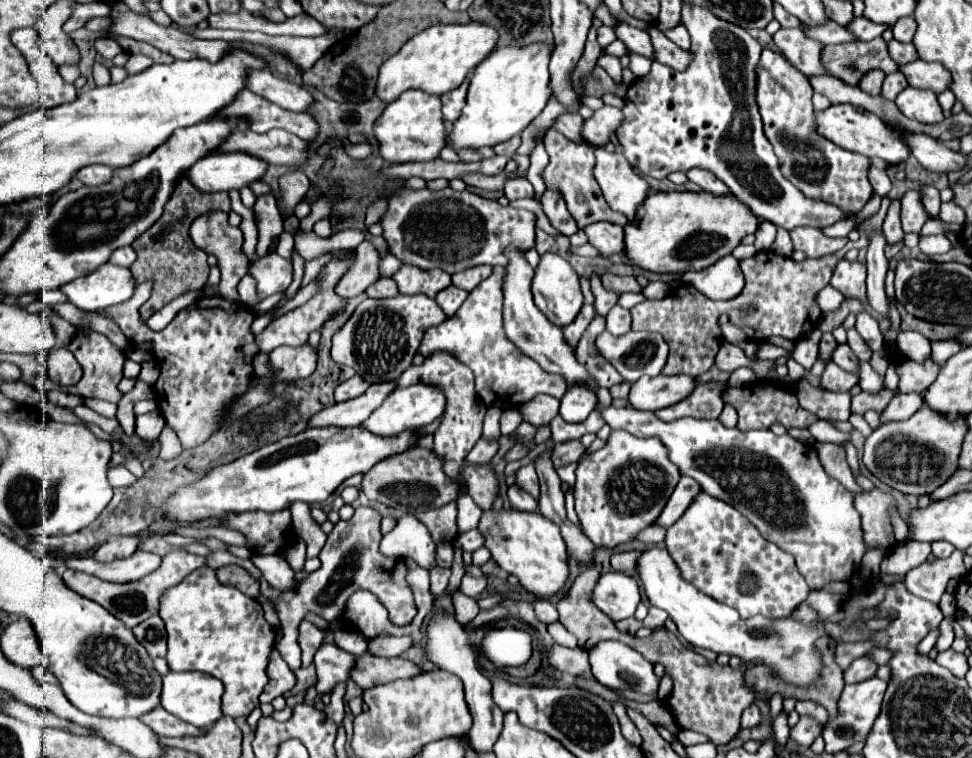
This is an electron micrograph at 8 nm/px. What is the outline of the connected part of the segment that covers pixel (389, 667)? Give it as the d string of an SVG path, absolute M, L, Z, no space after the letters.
M365 653L355 659L355 665L349 671L349 679L355 681L359 687L369 689L373 685L383 685L395 679L415 677L417 673L421 673L421 669L401 657L383 659L383 657L373 657Z

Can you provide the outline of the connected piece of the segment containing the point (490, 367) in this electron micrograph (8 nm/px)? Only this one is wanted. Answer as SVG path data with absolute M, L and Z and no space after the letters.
M495 267L491 277L481 281L481 285L477 285L473 293L469 293L465 303L459 307L459 311L451 319L425 331L419 353L427 357L435 349L447 349L447 353L457 355L461 363L473 369L477 393L485 397L485 403L489 407L501 407L501 409L519 407L539 393L561 399L567 387L565 377L559 377L555 373L545 373L541 365L537 365L537 361L533 361L531 357L525 357L505 335L503 277L505 277L505 267Z

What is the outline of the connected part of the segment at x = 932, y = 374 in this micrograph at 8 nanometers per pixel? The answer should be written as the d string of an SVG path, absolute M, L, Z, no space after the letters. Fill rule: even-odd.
M897 357L897 373L899 373L897 391L899 393L911 393L911 391L923 393L937 379L939 369L941 367L931 357L927 357L921 363L911 361L907 357Z

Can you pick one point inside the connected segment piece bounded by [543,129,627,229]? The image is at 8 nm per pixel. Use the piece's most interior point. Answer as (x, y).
(570, 171)

